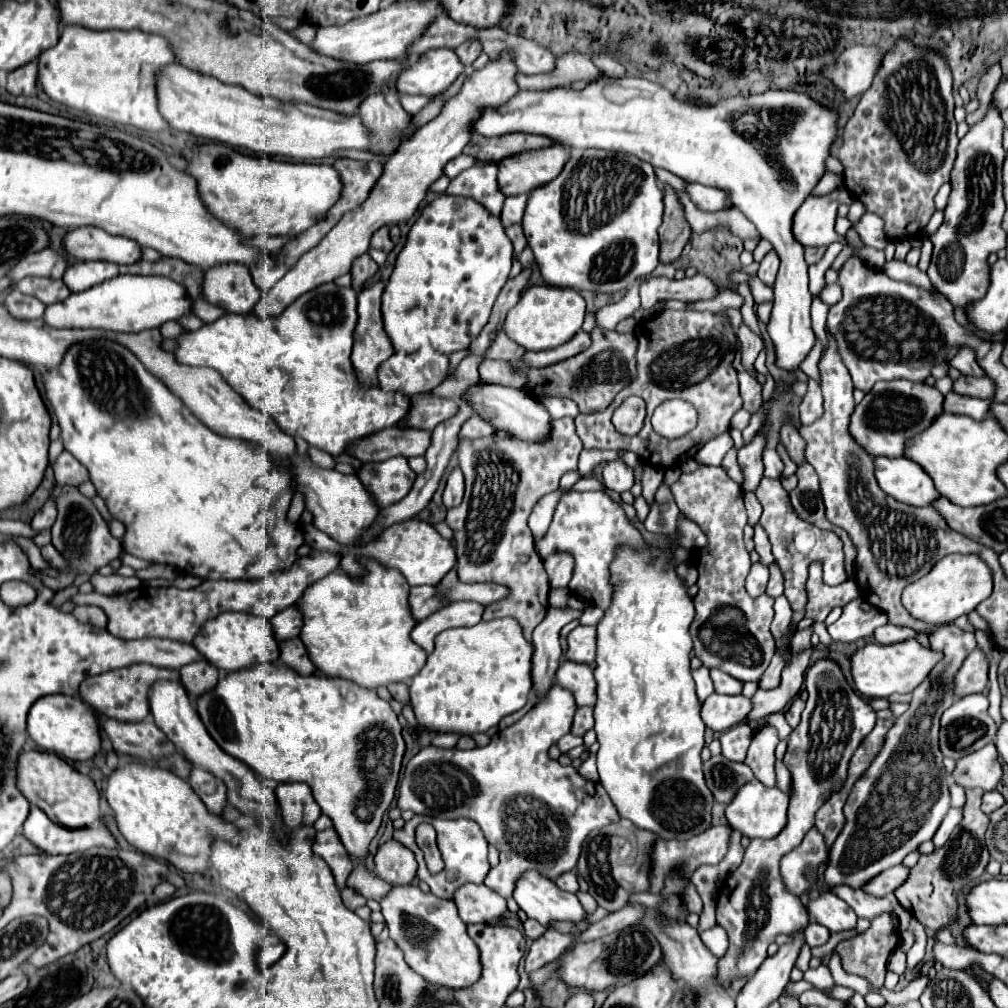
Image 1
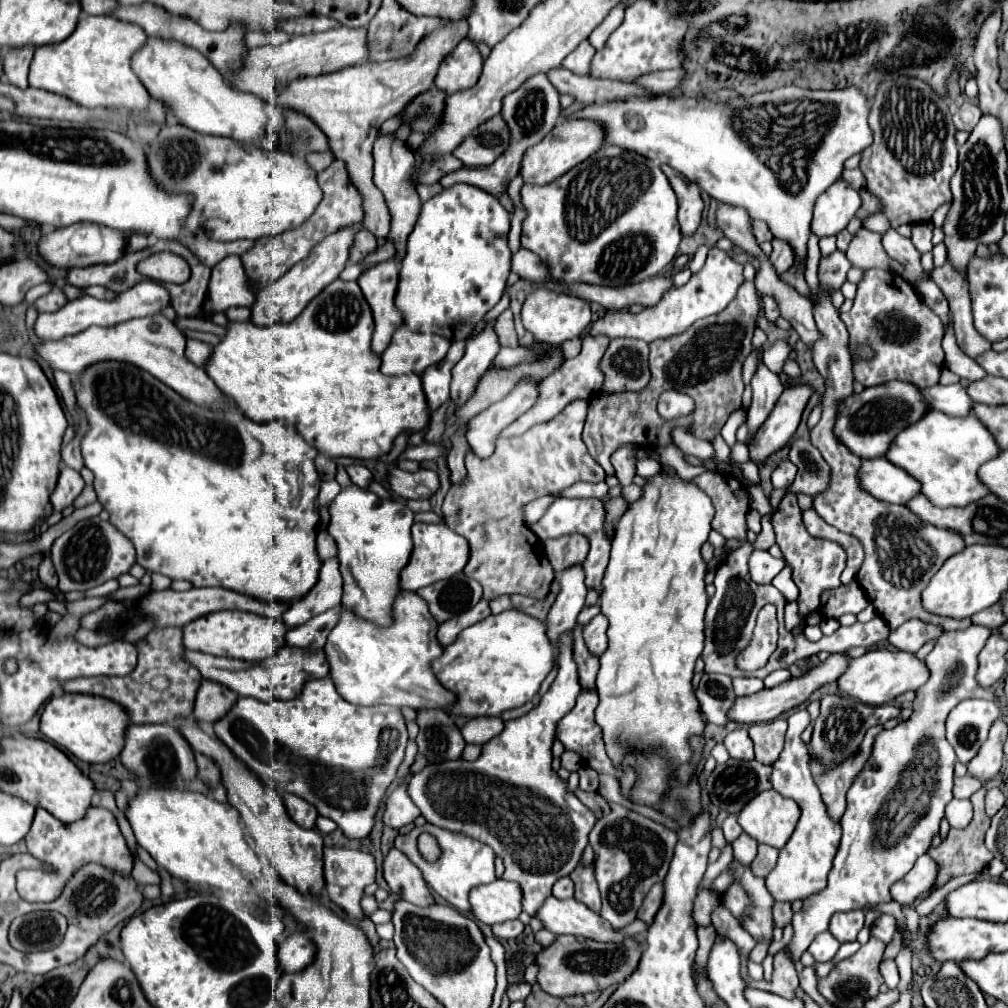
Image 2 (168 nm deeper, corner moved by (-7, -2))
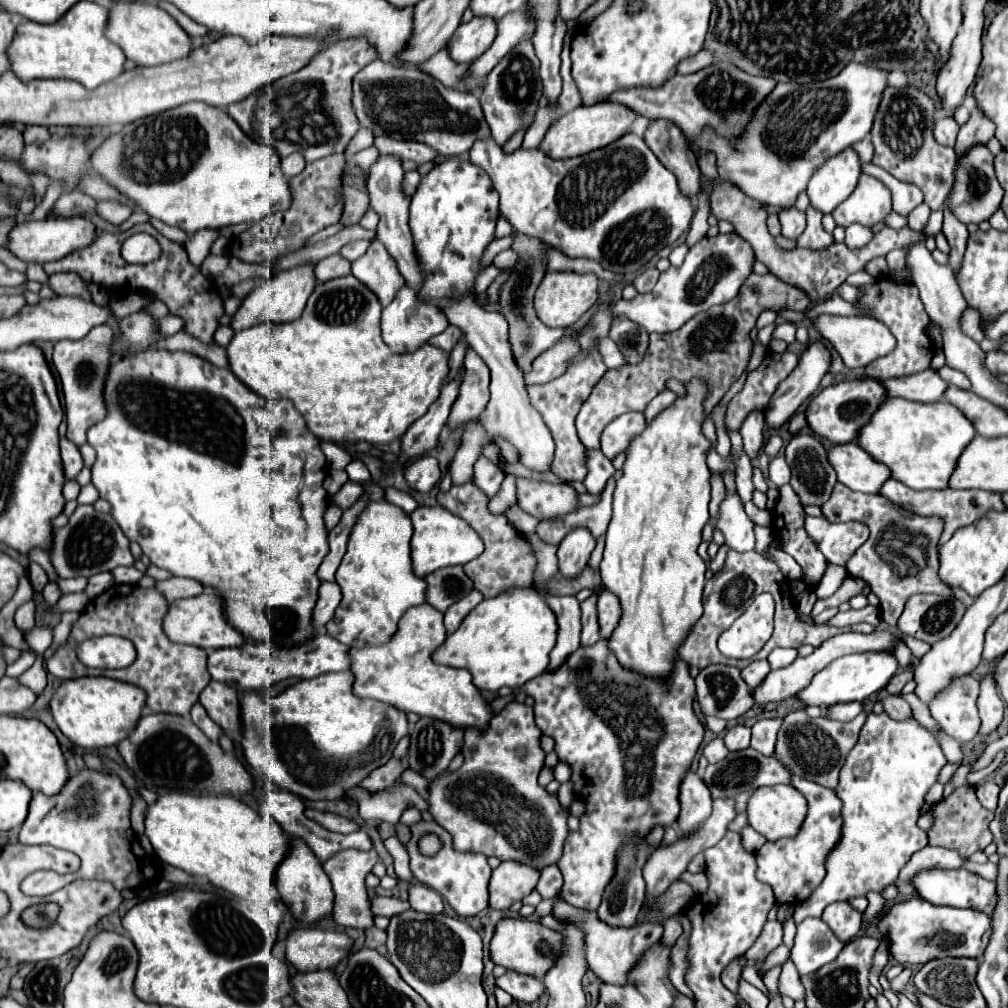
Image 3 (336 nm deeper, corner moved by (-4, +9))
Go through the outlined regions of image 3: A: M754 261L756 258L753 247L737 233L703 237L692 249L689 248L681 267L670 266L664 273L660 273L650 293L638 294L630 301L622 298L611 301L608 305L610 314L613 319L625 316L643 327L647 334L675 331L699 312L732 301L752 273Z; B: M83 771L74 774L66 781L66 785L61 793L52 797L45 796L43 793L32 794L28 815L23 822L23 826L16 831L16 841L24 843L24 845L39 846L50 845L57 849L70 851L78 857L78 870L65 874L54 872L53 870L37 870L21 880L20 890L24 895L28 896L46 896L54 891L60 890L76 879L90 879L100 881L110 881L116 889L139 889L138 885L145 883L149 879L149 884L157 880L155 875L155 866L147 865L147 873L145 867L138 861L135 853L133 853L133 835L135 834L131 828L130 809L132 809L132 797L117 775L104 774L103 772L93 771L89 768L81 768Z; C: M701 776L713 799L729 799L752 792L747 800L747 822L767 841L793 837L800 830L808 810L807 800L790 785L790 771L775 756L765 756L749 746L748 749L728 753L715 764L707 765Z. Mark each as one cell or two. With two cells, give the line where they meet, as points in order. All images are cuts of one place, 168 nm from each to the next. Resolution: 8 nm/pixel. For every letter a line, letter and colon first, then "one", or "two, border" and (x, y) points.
A: one
B: one
C: two, border (789, 784), (762, 785), (751, 791)

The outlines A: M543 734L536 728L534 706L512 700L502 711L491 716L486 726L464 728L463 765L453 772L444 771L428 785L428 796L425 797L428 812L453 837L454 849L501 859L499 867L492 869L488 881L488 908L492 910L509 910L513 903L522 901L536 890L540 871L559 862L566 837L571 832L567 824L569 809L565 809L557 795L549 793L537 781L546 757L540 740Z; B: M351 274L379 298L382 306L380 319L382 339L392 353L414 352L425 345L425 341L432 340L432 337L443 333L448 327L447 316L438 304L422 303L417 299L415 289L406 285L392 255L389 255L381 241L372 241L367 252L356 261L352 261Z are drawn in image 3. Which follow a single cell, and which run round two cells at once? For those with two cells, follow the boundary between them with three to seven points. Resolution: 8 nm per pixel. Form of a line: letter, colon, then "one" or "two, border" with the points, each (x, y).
A: two, border (502, 862), (504, 860), (517, 860), (539, 872)
B: two, border (405, 285), (394, 297), (382, 308)

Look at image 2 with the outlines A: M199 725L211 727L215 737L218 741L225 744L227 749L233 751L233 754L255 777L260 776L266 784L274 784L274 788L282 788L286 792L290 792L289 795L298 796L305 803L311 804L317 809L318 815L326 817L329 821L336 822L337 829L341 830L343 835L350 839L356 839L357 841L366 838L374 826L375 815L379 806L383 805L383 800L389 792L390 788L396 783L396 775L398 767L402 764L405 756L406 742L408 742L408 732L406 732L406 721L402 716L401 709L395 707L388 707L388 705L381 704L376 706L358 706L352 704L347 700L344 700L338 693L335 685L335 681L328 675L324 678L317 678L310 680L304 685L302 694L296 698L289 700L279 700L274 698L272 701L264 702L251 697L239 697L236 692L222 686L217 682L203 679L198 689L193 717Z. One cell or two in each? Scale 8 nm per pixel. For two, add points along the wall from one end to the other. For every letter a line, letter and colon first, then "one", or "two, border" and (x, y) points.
A: two, border (239, 697), (226, 713), (211, 727)

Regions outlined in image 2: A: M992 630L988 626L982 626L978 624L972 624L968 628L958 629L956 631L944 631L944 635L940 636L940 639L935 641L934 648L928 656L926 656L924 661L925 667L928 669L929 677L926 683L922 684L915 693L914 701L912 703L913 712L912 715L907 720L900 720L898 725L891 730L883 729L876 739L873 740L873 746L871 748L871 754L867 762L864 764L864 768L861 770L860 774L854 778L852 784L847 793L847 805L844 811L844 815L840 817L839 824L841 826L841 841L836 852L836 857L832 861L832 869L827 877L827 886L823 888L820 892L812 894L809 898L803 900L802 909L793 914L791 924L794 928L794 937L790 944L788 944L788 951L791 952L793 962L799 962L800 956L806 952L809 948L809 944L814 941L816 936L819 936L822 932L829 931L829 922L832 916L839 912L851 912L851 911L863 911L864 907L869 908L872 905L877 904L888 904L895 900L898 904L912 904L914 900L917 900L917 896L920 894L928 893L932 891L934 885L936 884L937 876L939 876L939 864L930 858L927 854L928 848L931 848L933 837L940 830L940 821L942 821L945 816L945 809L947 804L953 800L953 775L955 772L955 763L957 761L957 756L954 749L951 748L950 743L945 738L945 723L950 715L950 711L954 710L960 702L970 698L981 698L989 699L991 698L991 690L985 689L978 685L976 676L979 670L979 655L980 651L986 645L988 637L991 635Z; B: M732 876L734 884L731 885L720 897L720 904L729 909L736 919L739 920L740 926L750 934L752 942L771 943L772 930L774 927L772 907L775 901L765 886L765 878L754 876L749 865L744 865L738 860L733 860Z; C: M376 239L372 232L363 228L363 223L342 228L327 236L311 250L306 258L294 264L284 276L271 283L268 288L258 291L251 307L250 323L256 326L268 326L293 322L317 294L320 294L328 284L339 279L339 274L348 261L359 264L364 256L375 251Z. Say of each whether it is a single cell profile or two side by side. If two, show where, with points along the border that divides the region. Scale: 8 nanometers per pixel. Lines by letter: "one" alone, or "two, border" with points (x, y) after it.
A: two, border (926, 853), (914, 863), (904, 877), (899, 879), (890, 888), (890, 894), (893, 899)
B: two, border (734, 883), (748, 897), (748, 904), (742, 910), (740, 921)
C: two, border (362, 227), (353, 236), (353, 241), (348, 249), (349, 260)

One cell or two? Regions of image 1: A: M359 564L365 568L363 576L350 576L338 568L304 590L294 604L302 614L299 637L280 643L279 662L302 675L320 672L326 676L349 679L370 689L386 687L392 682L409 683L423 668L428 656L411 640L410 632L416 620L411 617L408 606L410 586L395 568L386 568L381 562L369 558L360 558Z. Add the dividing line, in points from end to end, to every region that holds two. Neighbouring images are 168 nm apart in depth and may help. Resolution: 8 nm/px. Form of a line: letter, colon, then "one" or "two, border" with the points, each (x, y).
A: two, border (299, 637), (299, 641), (306, 649), (308, 657), (318, 671)

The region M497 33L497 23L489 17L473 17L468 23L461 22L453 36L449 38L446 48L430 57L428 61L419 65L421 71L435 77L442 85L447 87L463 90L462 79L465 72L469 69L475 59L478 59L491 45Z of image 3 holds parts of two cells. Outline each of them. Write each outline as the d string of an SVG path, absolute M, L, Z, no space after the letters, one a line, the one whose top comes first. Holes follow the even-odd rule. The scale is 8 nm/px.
M474 16L468 23L461 22L446 45L449 58L458 64L471 64L491 47L496 33L497 23L489 17Z
M443 48L440 53L436 53L428 61L419 65L419 69L438 79L442 85L463 90L462 79L469 69L469 64L458 64L452 61L448 49Z

